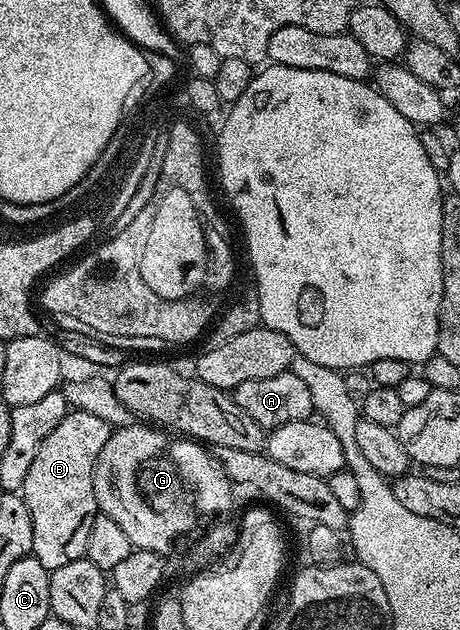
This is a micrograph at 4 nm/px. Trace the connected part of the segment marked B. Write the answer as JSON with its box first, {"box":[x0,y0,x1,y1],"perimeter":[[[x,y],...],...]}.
{"box":[21,411,112,572],"perimeter":[[[68,411],[49,438],[41,442],[29,466],[29,474],[25,474],[21,495],[25,506],[29,506],[29,518],[33,518],[33,555],[48,572],[87,555],[89,530],[93,530],[99,512],[93,486],[95,466],[101,446],[109,442],[112,431],[110,424],[94,414]]]}

